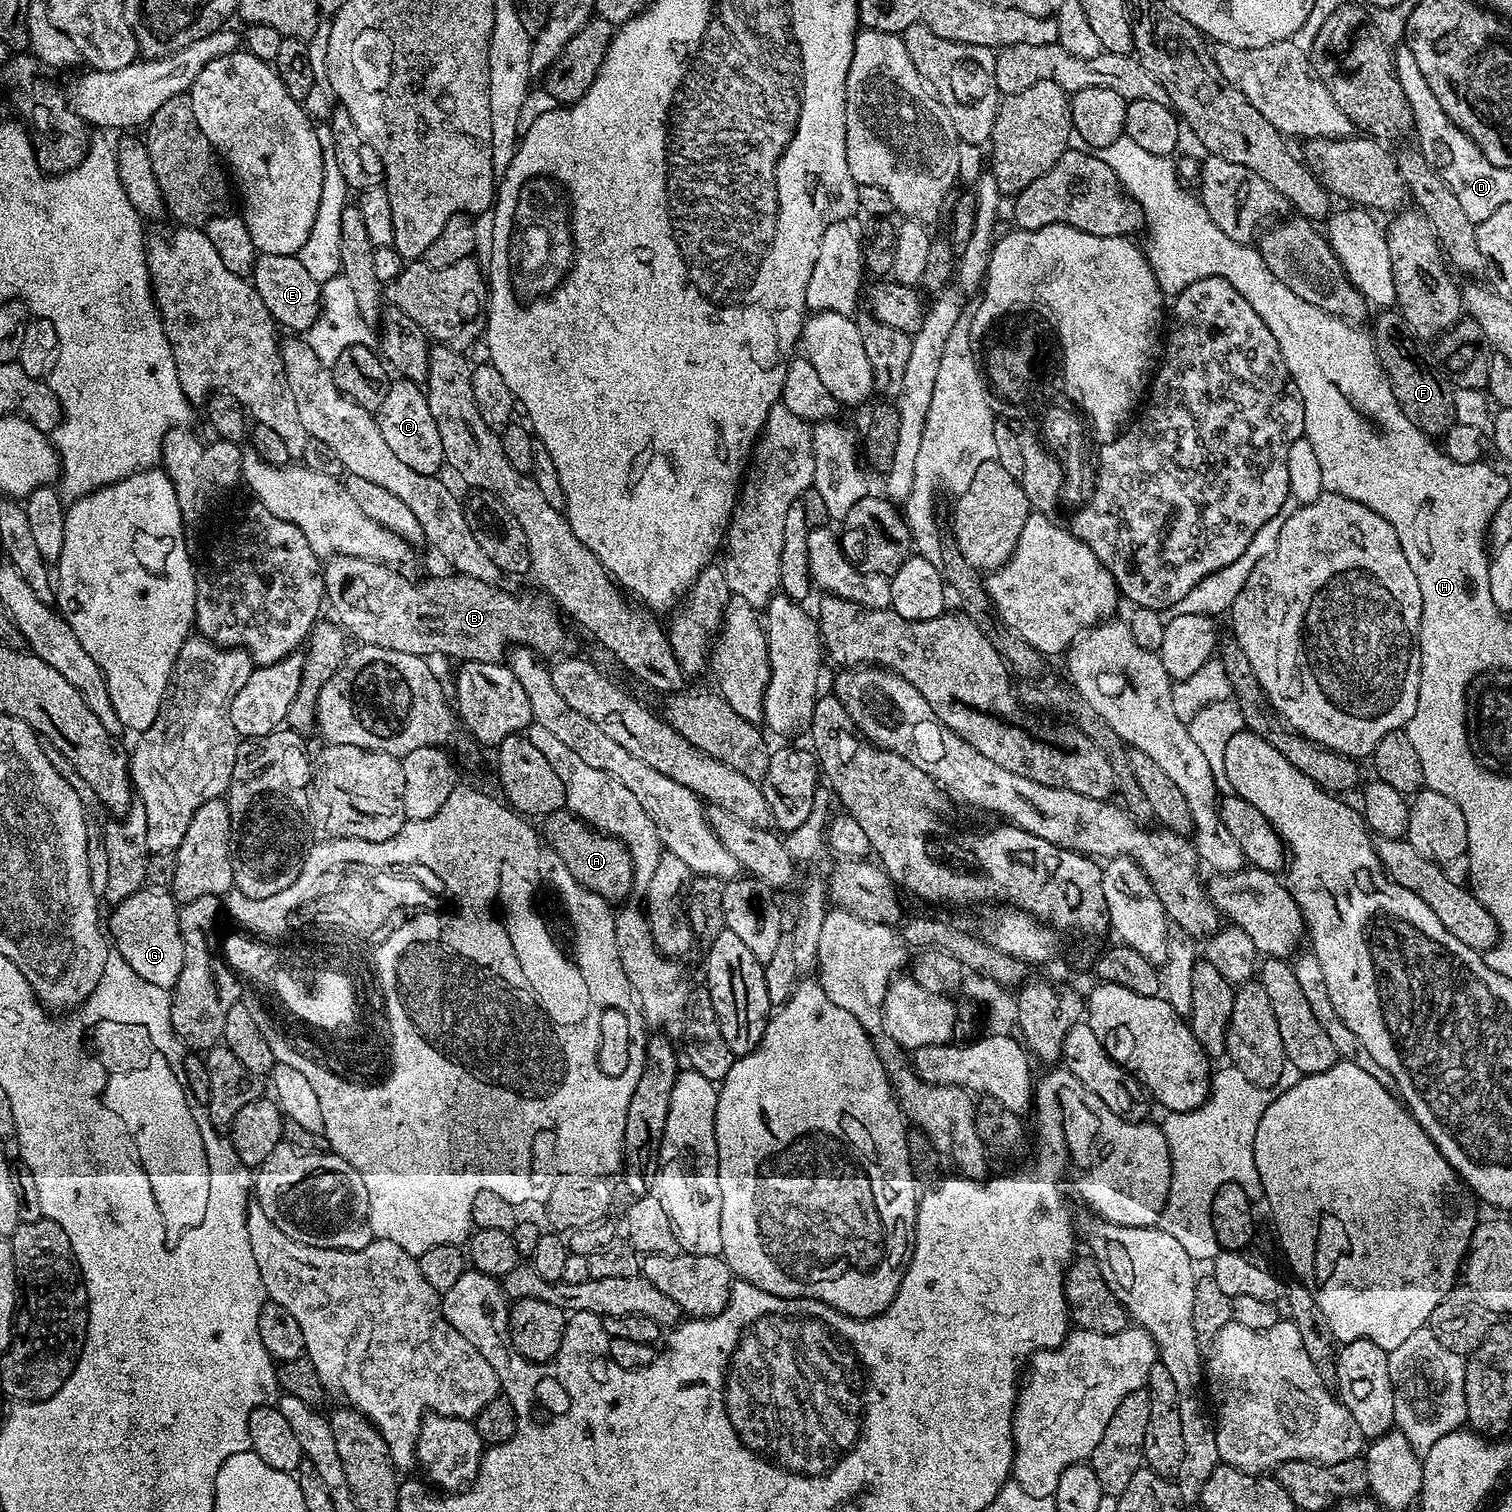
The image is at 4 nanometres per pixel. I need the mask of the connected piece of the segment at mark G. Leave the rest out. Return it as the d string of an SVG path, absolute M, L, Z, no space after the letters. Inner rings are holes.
M145 886L115 905L111 912L106 928L114 951L130 962L130 970L134 970L138 978L171 990L178 982L178 974L182 974L182 934L176 897L168 888Z

